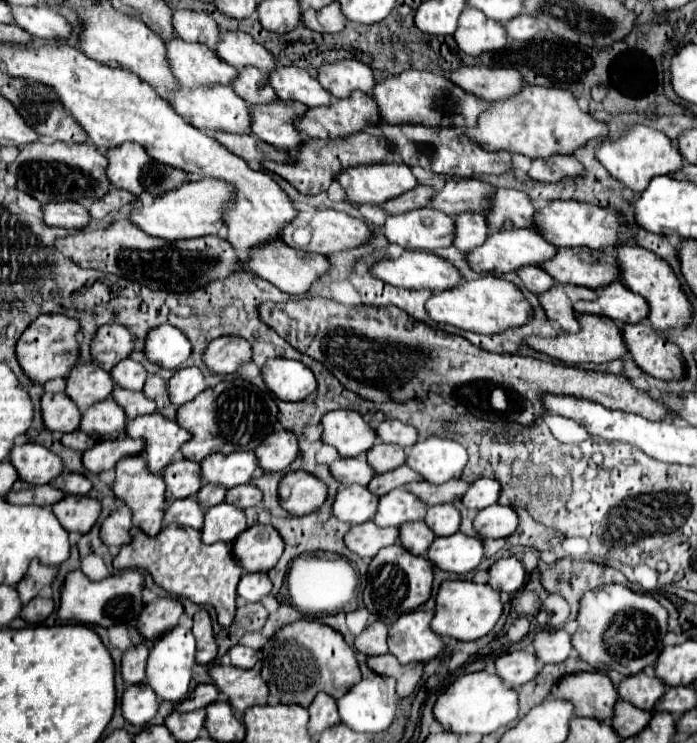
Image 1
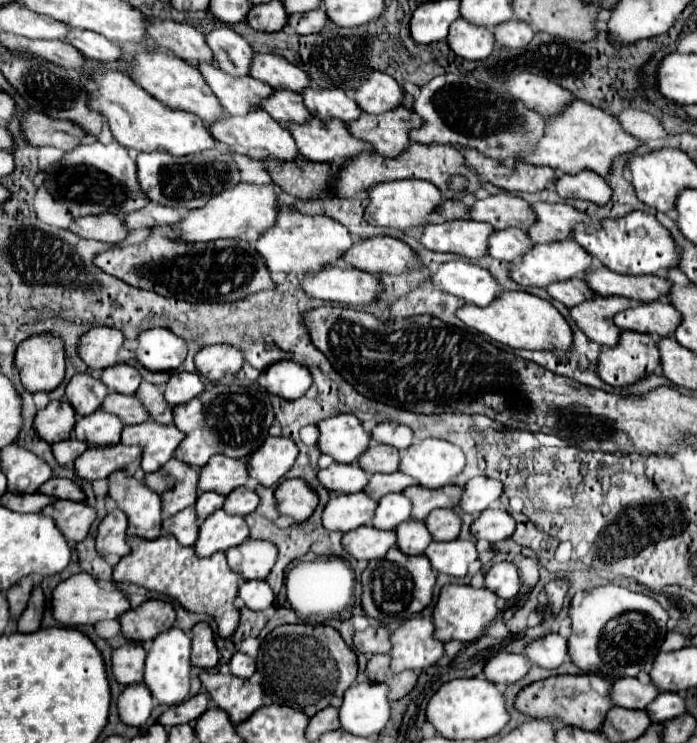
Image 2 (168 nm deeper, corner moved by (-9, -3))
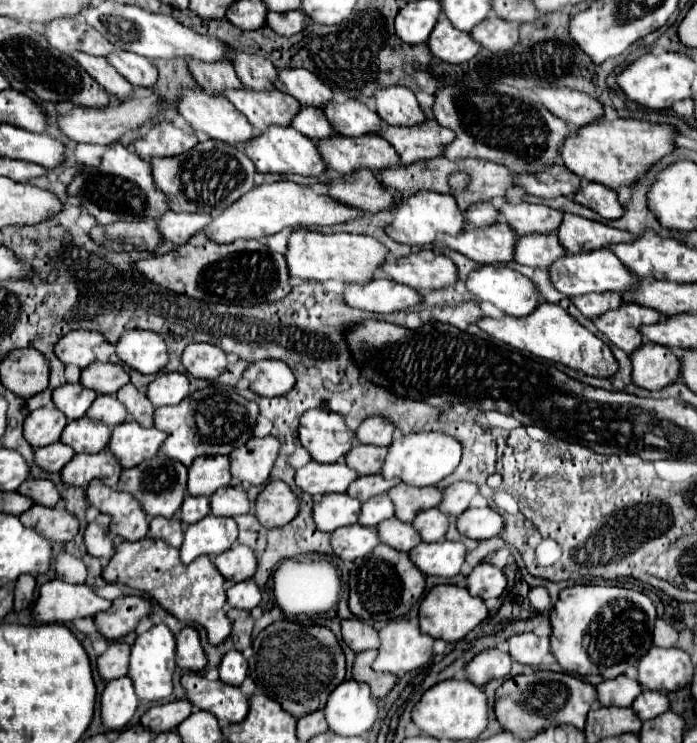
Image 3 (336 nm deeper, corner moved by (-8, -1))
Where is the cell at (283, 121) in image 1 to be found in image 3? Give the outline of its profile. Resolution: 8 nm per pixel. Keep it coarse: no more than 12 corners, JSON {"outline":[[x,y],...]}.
{"outline":[[373,134],[315,140],[339,174],[399,164],[395,148]]}

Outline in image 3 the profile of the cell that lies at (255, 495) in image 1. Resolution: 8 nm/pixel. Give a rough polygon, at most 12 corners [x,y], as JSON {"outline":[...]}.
{"outline":[[241,484],[211,496],[215,516],[251,512],[247,490]]}

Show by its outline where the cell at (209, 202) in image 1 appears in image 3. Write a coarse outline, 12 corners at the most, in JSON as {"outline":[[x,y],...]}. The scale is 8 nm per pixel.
{"outline":[[289,180],[245,192],[205,226],[213,242],[331,226],[361,210]]}

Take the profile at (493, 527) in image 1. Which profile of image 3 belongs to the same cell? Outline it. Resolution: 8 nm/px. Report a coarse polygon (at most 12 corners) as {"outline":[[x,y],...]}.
{"outline":[[469,508],[457,530],[473,540],[501,534],[505,518],[493,508]]}

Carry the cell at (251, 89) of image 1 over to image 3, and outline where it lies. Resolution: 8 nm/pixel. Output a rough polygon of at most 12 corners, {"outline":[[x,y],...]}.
{"outline":[[301,106],[291,126],[317,140],[335,134],[323,110]]}

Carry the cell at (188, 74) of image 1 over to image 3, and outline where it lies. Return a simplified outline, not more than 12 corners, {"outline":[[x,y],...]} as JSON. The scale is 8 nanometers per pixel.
{"outline":[[227,88],[253,128],[289,126],[297,100],[279,90]]}

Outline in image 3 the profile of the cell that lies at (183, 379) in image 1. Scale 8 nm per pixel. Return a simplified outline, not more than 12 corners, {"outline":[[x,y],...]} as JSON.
{"outline":[[181,372],[159,374],[147,388],[157,408],[179,404],[189,394]]}

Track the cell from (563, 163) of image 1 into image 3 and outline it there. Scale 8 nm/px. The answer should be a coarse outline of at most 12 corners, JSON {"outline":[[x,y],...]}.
{"outline":[[583,182],[571,196],[603,220],[617,220],[617,194],[597,182]]}

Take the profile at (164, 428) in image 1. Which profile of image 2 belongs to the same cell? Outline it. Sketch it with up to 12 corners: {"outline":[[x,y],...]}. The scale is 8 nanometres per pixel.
{"outline":[[154,420],[124,426],[122,444],[142,448],[142,470],[166,464],[184,432]]}

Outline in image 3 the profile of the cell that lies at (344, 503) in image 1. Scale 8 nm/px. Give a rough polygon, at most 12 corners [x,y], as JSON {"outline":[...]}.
{"outline":[[325,494],[313,506],[321,532],[359,520],[361,502],[349,494]]}

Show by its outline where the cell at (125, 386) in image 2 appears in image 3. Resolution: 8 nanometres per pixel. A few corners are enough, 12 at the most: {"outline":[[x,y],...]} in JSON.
{"outline":[[93,362],[81,384],[97,394],[117,394],[129,384],[121,364]]}

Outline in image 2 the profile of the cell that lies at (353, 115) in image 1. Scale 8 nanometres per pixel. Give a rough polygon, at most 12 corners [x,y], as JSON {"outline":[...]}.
{"outline":[[398,108],[362,114],[348,130],[380,156],[398,158],[424,120]]}

